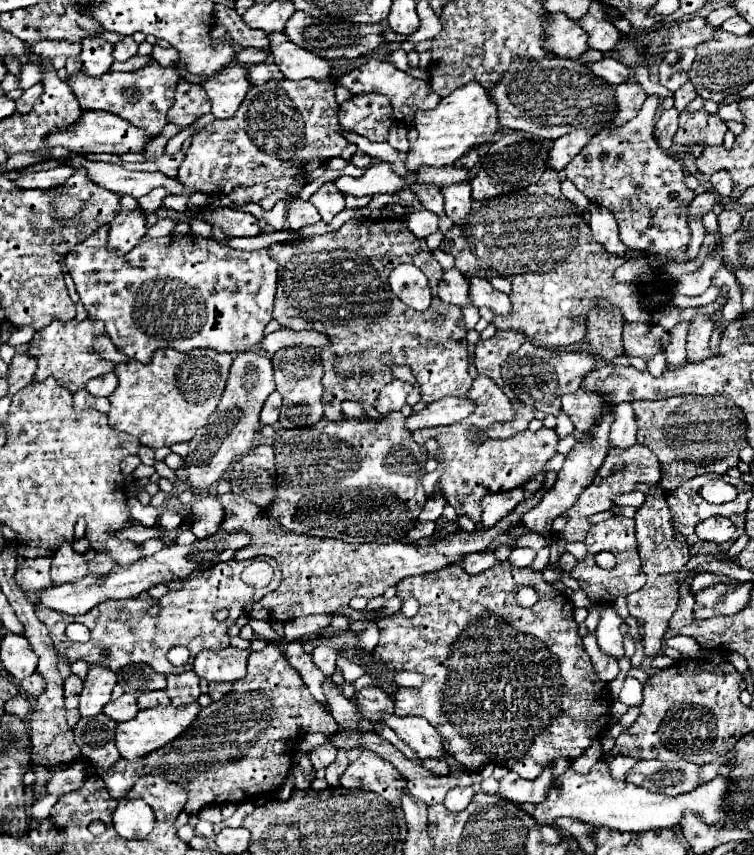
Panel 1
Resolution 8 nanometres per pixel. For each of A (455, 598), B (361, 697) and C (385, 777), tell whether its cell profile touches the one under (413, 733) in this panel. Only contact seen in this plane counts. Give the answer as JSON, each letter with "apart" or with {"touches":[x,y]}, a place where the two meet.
{"A":{"touches":[429,723]},"B":{"touches":[384,711]},"C":"apart"}

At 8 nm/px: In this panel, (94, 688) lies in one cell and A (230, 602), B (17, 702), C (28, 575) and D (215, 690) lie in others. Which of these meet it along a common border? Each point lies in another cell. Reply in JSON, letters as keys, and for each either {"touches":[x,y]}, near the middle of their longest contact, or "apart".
{"A":{"touches":[104,666]},"B":"apart","C":"apart","D":"apart"}

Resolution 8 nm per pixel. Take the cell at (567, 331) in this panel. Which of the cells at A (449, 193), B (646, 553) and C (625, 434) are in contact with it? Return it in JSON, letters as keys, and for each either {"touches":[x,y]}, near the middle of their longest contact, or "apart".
{"A":{"touches":[467,216]},"B":"apart","C":"apart"}

